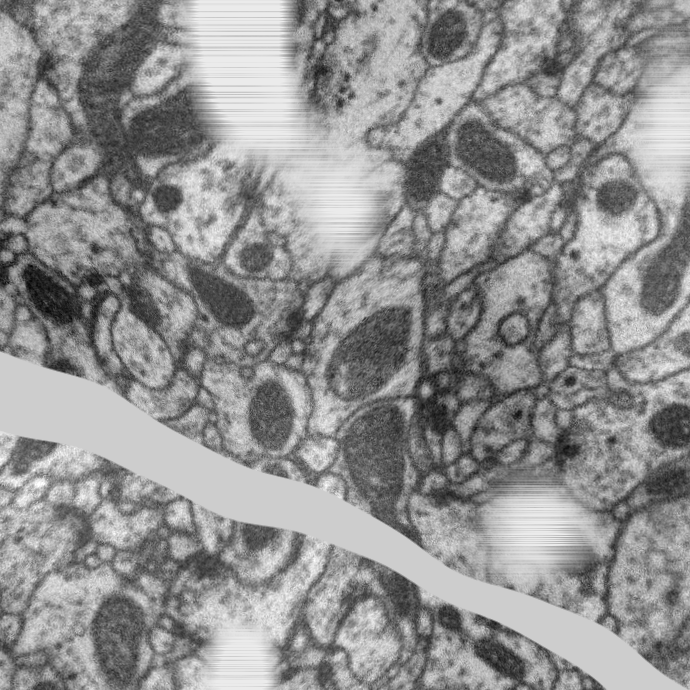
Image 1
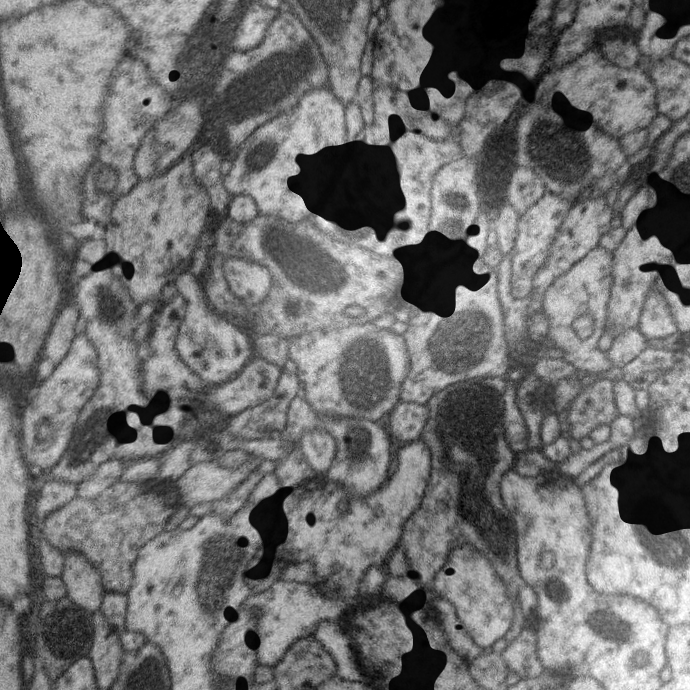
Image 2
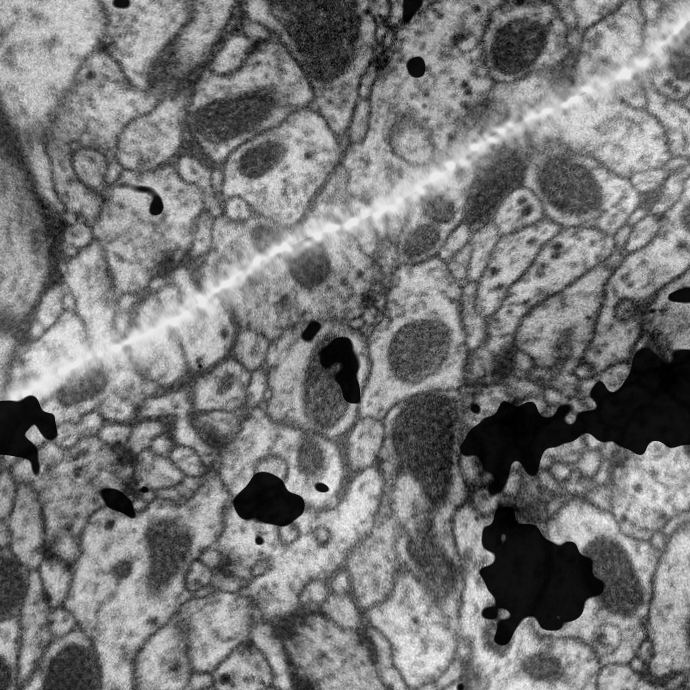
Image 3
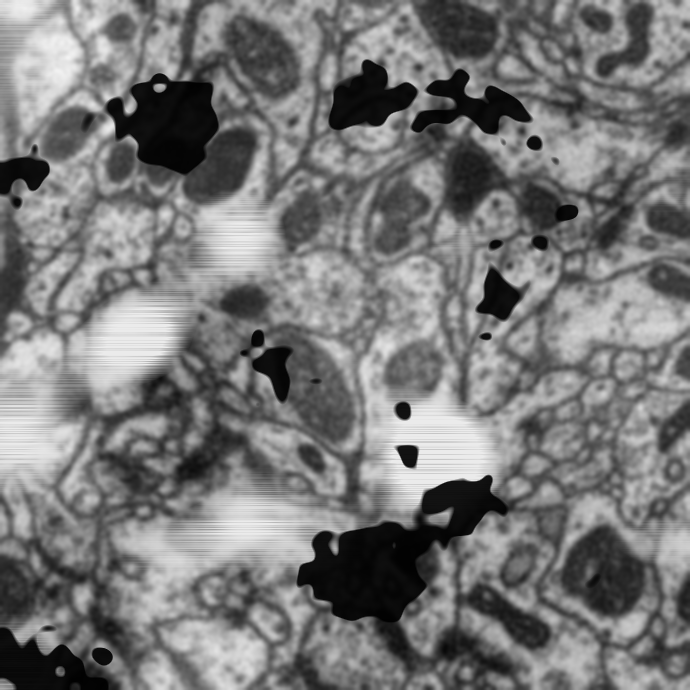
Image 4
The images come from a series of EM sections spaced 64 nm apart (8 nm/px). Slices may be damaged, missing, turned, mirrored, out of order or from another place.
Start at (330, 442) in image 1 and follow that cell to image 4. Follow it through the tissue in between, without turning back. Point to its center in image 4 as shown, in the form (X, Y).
(371, 476)

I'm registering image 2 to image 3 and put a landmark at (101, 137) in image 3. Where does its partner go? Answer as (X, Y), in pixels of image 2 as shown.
(121, 146)

